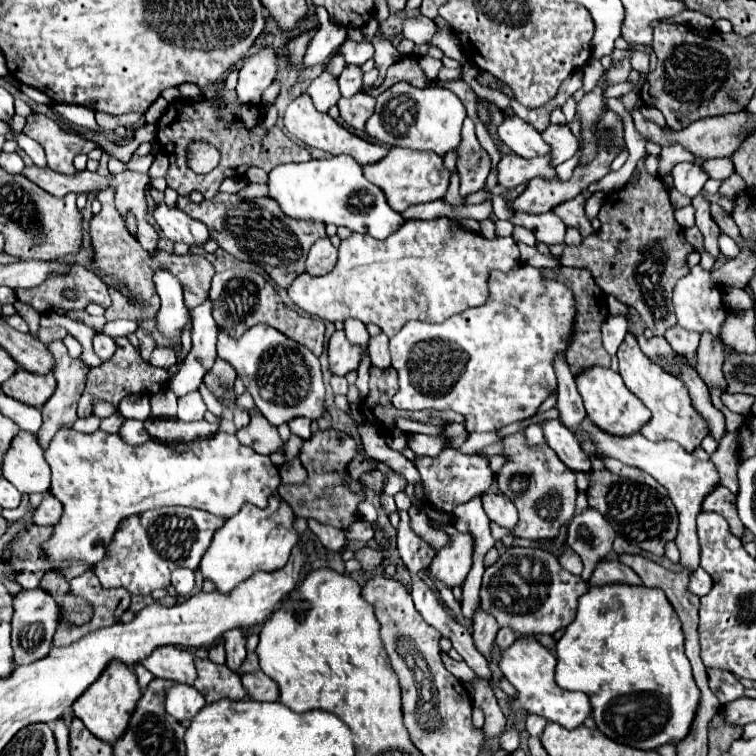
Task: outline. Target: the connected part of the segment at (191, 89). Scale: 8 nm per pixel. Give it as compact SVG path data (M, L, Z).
M183 84L177 88L179 90L179 98L181 100L189 100L189 102L199 102L203 100L203 92L195 86L195 84Z

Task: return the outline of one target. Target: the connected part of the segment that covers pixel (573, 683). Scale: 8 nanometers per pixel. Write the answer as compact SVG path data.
M591 586L589 592L579 598L573 622L557 640L555 682L563 690L581 690L589 694L597 728L611 740L641 750L653 750L671 740L683 740L699 702L699 690L683 652L681 622L665 592L647 586Z

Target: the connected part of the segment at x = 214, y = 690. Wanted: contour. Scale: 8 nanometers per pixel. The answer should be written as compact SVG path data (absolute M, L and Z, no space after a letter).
M195 658L195 668L197 668L195 688L205 696L209 704L223 698L229 698L229 700L245 698L241 678L233 674L227 666L213 664L211 660Z

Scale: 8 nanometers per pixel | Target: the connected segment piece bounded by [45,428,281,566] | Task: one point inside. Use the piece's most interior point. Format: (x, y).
(99, 479)

